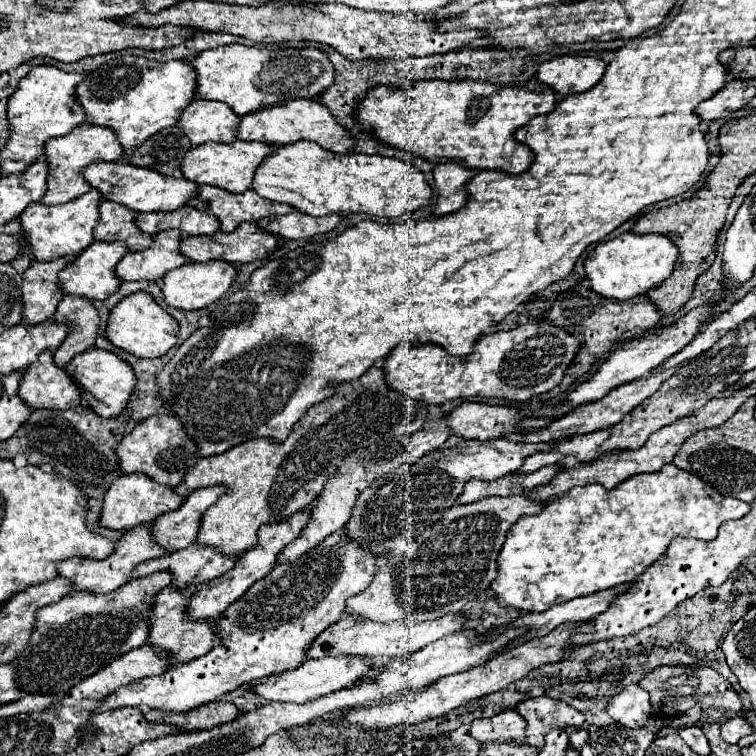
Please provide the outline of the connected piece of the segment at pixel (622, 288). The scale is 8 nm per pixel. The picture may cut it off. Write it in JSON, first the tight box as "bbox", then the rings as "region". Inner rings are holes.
{"bbox":[585,232,679,300],"region":[[[625,232],[609,242],[599,244],[585,260],[585,272],[591,280],[591,288],[597,294],[613,300],[629,300],[663,284],[679,258],[679,250],[663,234],[633,234]]]}

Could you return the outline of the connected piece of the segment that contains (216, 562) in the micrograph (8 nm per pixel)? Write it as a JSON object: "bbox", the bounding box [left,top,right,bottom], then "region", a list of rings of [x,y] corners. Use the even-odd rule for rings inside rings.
{"bbox":[133,542,239,592],"region":[[[195,542],[183,550],[139,564],[139,568],[135,568],[133,572],[133,578],[141,578],[157,570],[169,570],[173,574],[173,584],[177,588],[195,592],[197,584],[229,572],[235,566],[237,558],[239,556],[227,556],[219,552],[219,548],[211,548]]]}

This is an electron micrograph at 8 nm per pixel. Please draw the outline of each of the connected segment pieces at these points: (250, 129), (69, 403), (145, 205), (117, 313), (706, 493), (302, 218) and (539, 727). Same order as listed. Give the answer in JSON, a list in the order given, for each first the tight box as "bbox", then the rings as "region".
[{"bbox":[237,98,355,154],"region":[[[303,98],[289,100],[285,104],[263,108],[259,112],[251,112],[243,116],[237,136],[241,140],[259,140],[259,142],[267,142],[273,146],[285,146],[285,144],[293,144],[299,140],[311,140],[339,154],[351,152],[351,148],[355,148],[355,138],[335,120],[335,116],[331,116],[331,110],[323,102],[303,100]]]},{"bbox":[19,350,83,408],"region":[[[55,350],[41,352],[37,362],[31,364],[19,386],[19,396],[31,408],[73,408],[81,404],[83,396],[79,386],[71,380],[65,368],[53,362]]]},{"bbox":[83,160,199,212],"region":[[[95,160],[83,170],[85,180],[101,192],[105,200],[119,202],[135,212],[157,212],[157,210],[177,210],[187,204],[187,200],[197,198],[199,186],[187,178],[163,176],[149,168],[135,168],[129,162],[103,162]]]},{"bbox":[105,292,179,358],"region":[[[137,292],[127,296],[111,310],[105,334],[117,348],[123,348],[139,358],[159,358],[175,346],[179,336],[179,322],[175,322],[175,318],[167,314],[149,292]]]},{"bbox":[491,464,747,612],"region":[[[665,464],[653,474],[635,474],[611,490],[601,484],[571,488],[571,492],[549,500],[541,514],[521,516],[509,528],[497,560],[499,574],[491,584],[491,590],[497,594],[501,606],[513,606],[521,612],[543,612],[577,596],[629,584],[667,550],[671,538],[687,536],[709,542],[717,536],[717,528],[725,520],[743,518],[747,512],[747,502],[721,496],[707,488],[699,478],[675,468],[673,464]]]},{"bbox":[257,212,343,240],"region":[[[291,212],[285,216],[261,218],[257,224],[265,232],[279,234],[289,240],[297,240],[297,238],[309,238],[309,236],[331,232],[341,224],[341,220],[343,218],[339,214],[327,214],[321,218],[315,218],[315,216],[307,216],[303,212]]]},{"bbox":[515,696,585,748],"region":[[[547,696],[523,700],[515,706],[515,710],[527,722],[527,728],[525,728],[527,744],[531,744],[535,748],[543,748],[545,734],[551,728],[583,726],[583,722],[585,722],[585,716],[579,710],[567,706],[561,700],[553,700]]]}]

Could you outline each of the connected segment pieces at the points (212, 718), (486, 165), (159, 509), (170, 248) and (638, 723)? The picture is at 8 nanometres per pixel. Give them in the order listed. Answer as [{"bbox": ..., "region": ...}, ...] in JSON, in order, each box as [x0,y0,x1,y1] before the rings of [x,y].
[{"bbox":[145,702,239,732],"region":[[[211,702],[199,708],[193,708],[191,712],[179,712],[179,714],[147,710],[145,718],[151,722],[175,724],[187,732],[195,732],[195,730],[205,730],[205,728],[213,728],[213,726],[231,722],[235,720],[237,714],[239,714],[239,708],[233,702]]]},{"bbox":[357,80,557,172],"region":[[[421,80],[411,88],[375,86],[357,108],[357,122],[373,128],[377,138],[389,146],[399,146],[429,162],[457,160],[469,168],[525,172],[535,154],[515,140],[515,130],[539,112],[551,112],[557,102],[555,90],[537,84],[539,90],[521,86],[501,86],[485,80]]]},{"bbox":[99,474,185,530],"region":[[[127,474],[121,476],[105,494],[103,500],[103,516],[99,520],[101,526],[115,528],[115,530],[129,530],[135,528],[137,524],[151,524],[157,520],[157,516],[173,512],[185,502],[183,496],[175,494],[173,488],[169,486],[157,486],[155,480],[151,480],[145,474]]]},{"bbox":[117,230,189,280],"region":[[[165,230],[155,234],[153,244],[141,252],[127,252],[117,264],[121,280],[159,280],[169,270],[175,270],[189,260],[179,252],[179,230]]]},{"bbox":[607,684,651,728],"region":[[[637,684],[627,686],[611,700],[611,704],[607,706],[607,712],[611,718],[615,718],[619,724],[627,728],[641,728],[651,718],[649,694]]]}]

